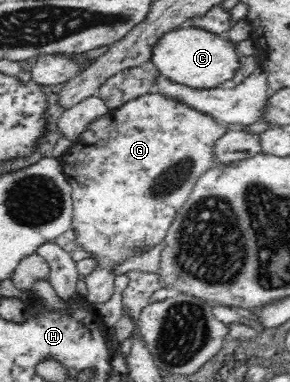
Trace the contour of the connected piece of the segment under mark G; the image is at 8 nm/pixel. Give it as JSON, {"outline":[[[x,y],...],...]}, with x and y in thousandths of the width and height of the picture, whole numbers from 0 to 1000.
{"outline":[[[517,241],[514,246],[479,251],[452,267],[438,267],[431,277],[417,277],[417,285],[397,288],[390,293],[372,293],[369,301],[341,314],[328,314],[300,346],[279,351],[279,361],[255,380],[245,382],[238,398],[203,408],[203,419],[214,429],[214,448],[231,461],[231,474],[248,487],[248,516],[252,516],[252,565],[248,565],[248,597],[259,610],[259,634],[279,647],[279,654],[293,654],[317,665],[321,678],[334,686],[328,704],[293,725],[290,736],[300,749],[300,777],[314,796],[348,791],[376,791],[383,775],[390,775],[390,738],[397,717],[390,715],[390,696],[414,691],[424,681],[452,673],[459,665],[459,652],[483,647],[507,636],[507,641],[541,641],[552,628],[566,623],[583,602],[610,555],[631,545],[631,534],[645,529],[645,521],[662,505],[666,490],[672,487],[676,471],[714,450],[724,440],[734,440],[738,408],[734,408],[734,380],[745,366],[755,366],[779,346],[779,332],[769,322],[741,319],[734,309],[679,293],[662,283],[645,283],[628,277],[621,267],[600,267],[600,262],[576,262],[566,251],[538,246],[534,241]]]}

